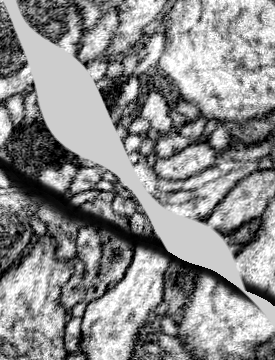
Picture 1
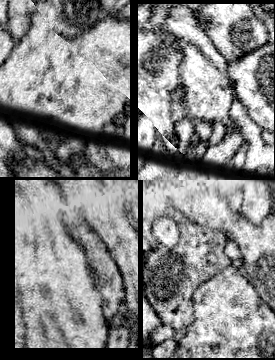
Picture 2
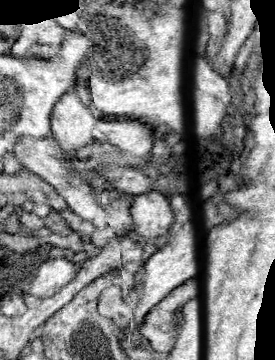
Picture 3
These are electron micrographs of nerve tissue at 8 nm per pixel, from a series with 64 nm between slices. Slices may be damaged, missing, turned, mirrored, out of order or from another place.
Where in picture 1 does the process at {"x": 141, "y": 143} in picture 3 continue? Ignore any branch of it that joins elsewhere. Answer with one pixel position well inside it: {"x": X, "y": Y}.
{"x": 154, "y": 108}

